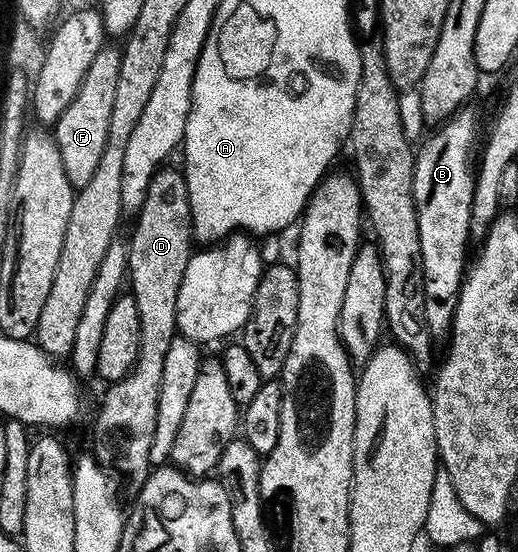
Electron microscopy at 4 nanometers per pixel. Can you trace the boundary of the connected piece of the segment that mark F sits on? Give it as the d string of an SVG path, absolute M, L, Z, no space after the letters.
M105 44L94 56L94 64L90 64L90 69L86 72L78 90L78 96L74 96L74 100L70 102L70 108L66 108L66 112L62 112L62 116L54 123L56 147L62 156L62 168L66 171L66 180L70 180L73 191L86 188L86 183L94 177L94 171L102 161L102 152L106 152L106 136L110 136L110 116L114 109L119 67L120 50L112 47L112 44Z

